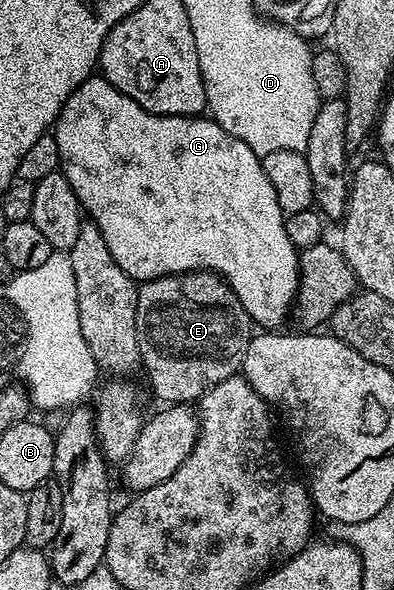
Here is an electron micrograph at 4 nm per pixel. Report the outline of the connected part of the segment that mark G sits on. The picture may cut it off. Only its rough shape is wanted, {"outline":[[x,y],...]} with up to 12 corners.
{"outline":[[102,75],[53,126],[137,283],[220,274],[275,331],[300,250],[263,162]]}

